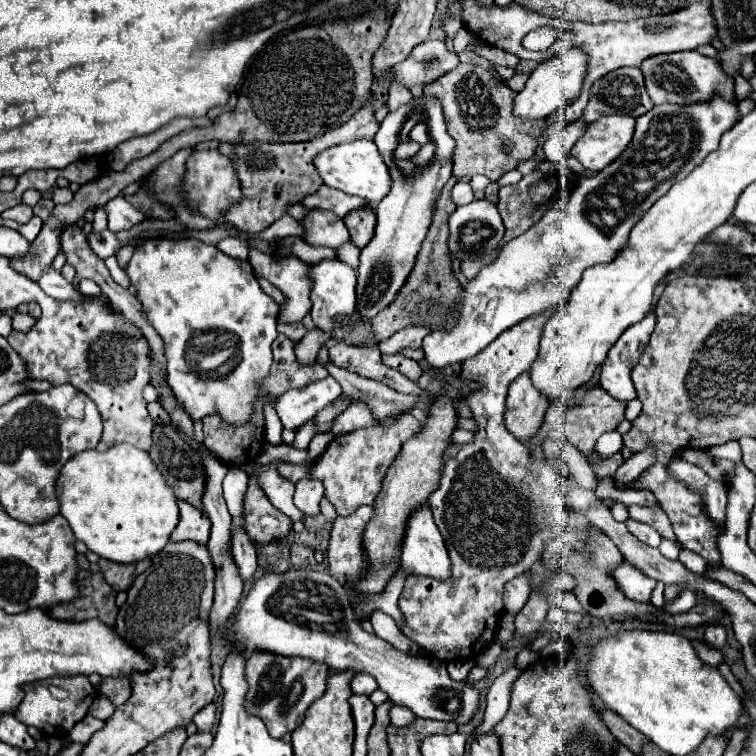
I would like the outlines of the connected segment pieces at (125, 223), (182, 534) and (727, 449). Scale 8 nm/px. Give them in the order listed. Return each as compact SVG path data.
M116 196L112 198L112 202L108 202L104 206L106 214L108 214L108 228L112 232L118 232L118 230L126 230L126 228L132 228L136 222L142 222L146 216L136 210L132 204L128 204L124 200L124 196Z
M178 500L178 506L180 506L180 522L176 524L176 530L172 532L170 540L172 542L196 540L200 544L206 544L210 536L210 522L206 514L196 506L192 506L190 502Z
M729 441L708 451L715 457L729 459L735 463L742 460L741 448L737 441Z

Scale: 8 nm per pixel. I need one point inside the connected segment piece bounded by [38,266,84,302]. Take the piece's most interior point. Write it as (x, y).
(52, 283)

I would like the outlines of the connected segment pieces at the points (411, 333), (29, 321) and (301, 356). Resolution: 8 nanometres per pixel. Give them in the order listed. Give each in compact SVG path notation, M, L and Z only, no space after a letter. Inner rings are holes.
M408 326L408 328L396 332L392 338L380 342L380 352L382 354L400 354L404 348L420 348L426 334L430 334L430 330L424 326Z
M12 314L12 328L16 330L16 332L28 332L32 326L34 326L34 318L32 316L28 316L28 314Z
M318 328L306 332L306 336L304 336L302 340L298 340L296 346L294 346L296 358L298 358L302 364L314 364L320 346L322 346L326 340L330 340L330 334L324 334L324 332L320 332Z

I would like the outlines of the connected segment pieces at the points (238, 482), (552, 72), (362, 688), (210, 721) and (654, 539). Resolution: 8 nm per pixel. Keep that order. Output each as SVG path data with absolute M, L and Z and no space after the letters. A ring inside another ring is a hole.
M230 468L224 478L224 498L236 522L240 522L240 516L242 516L240 512L242 512L242 498L246 492L246 482L248 482L248 474L240 468Z
M580 48L566 50L558 56L548 58L546 62L538 64L536 70L530 74L526 86L516 96L514 114L520 118L530 118L530 120L546 118L546 116L558 112L562 106L572 104L580 96L580 90L582 90L586 72L588 72L586 64L588 64L588 54L584 54L584 50L580 50Z
M356 672L352 682L350 682L350 688L352 688L354 694L372 694L378 688L378 684L376 684L376 680L370 674Z
M208 704L206 708L202 708L194 716L194 724L196 724L198 732L210 732L214 726L214 718L216 718L216 706L214 704Z
M632 518L626 520L626 526L628 526L628 532L632 536L636 536L640 542L648 544L648 546L657 548L660 544L660 534L650 526L650 524L644 524L644 522L636 522Z

